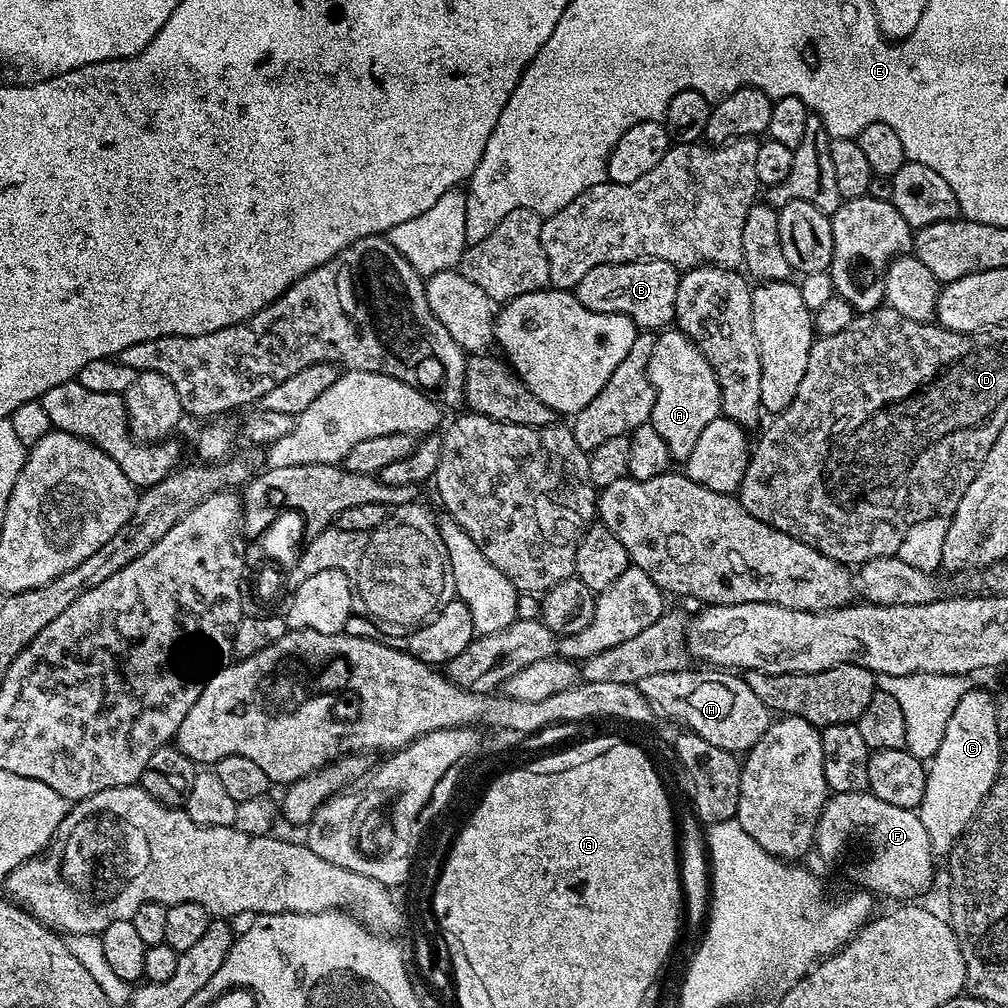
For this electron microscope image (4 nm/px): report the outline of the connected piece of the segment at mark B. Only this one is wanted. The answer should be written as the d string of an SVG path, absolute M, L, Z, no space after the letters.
M631 260L629 264L599 264L575 286L576 297L586 310L617 312L629 316L640 330L664 330L675 321L681 273L670 262Z

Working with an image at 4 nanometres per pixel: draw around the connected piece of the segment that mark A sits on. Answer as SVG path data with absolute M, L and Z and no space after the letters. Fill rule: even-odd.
M675 326L661 331L656 336L654 354L650 354L648 377L656 391L650 422L654 426L654 430L658 430L658 435L668 443L673 461L683 462L686 458L690 458L690 450L694 450L694 442L698 442L702 430L706 430L706 426L710 426L710 422L714 422L714 418L721 415L718 378L714 374L710 362L706 362L702 350L698 350L698 346L694 346L690 337Z

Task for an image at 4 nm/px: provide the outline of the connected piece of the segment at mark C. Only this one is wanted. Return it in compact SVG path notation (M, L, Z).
M969 687L968 692L962 694L962 698L958 698L958 706L954 706L954 714L950 714L950 722L946 722L946 734L942 734L942 746L938 746L938 750L927 765L926 794L922 794L922 802L918 809L920 821L926 828L930 846L937 857L947 857L958 837L967 830L968 823L976 817L976 811L980 809L984 795L996 781L1002 763L1000 751L1002 745L998 734L996 701L993 693L988 693L984 688Z

